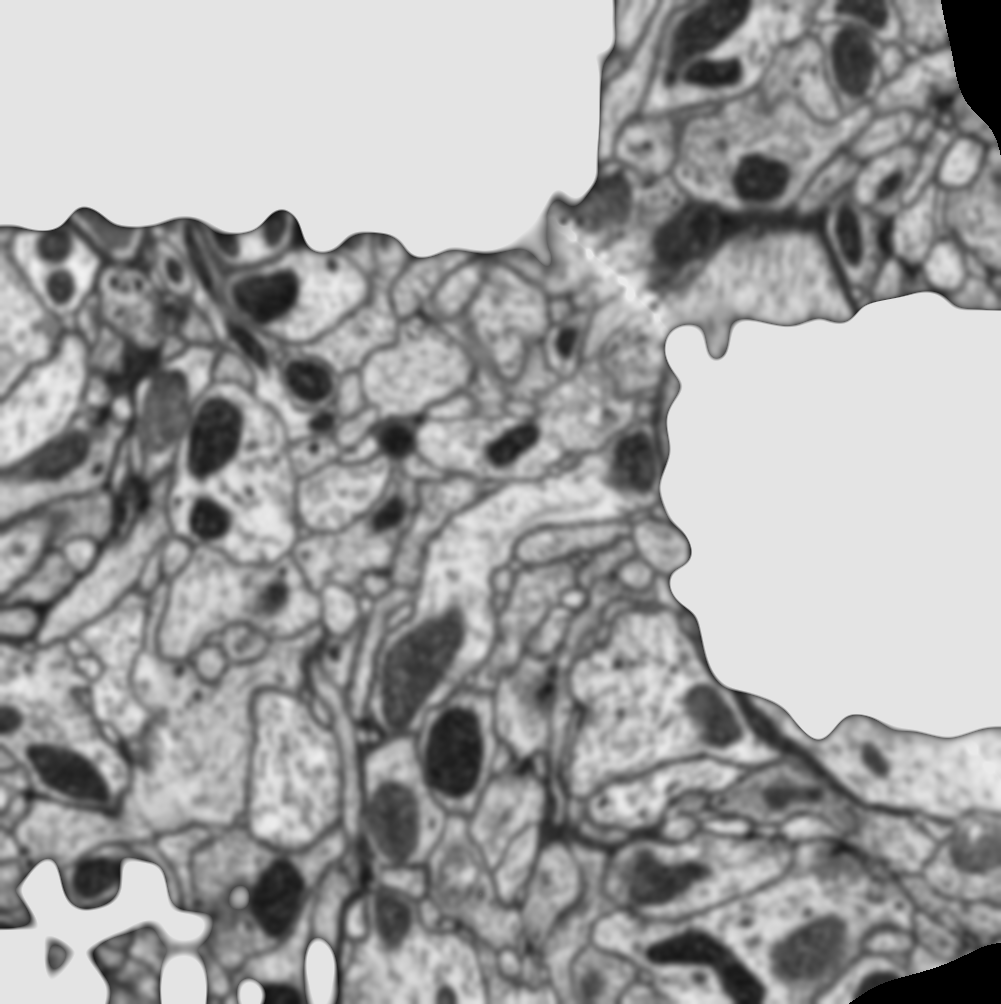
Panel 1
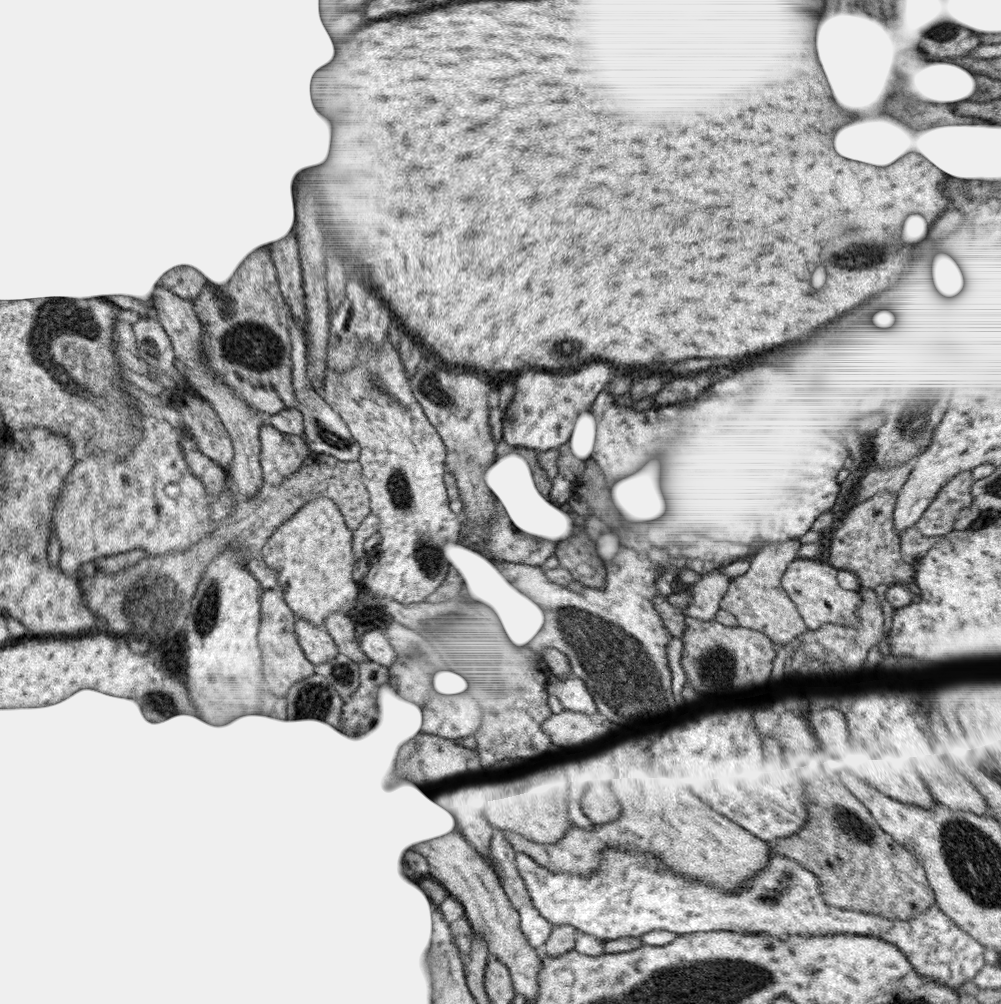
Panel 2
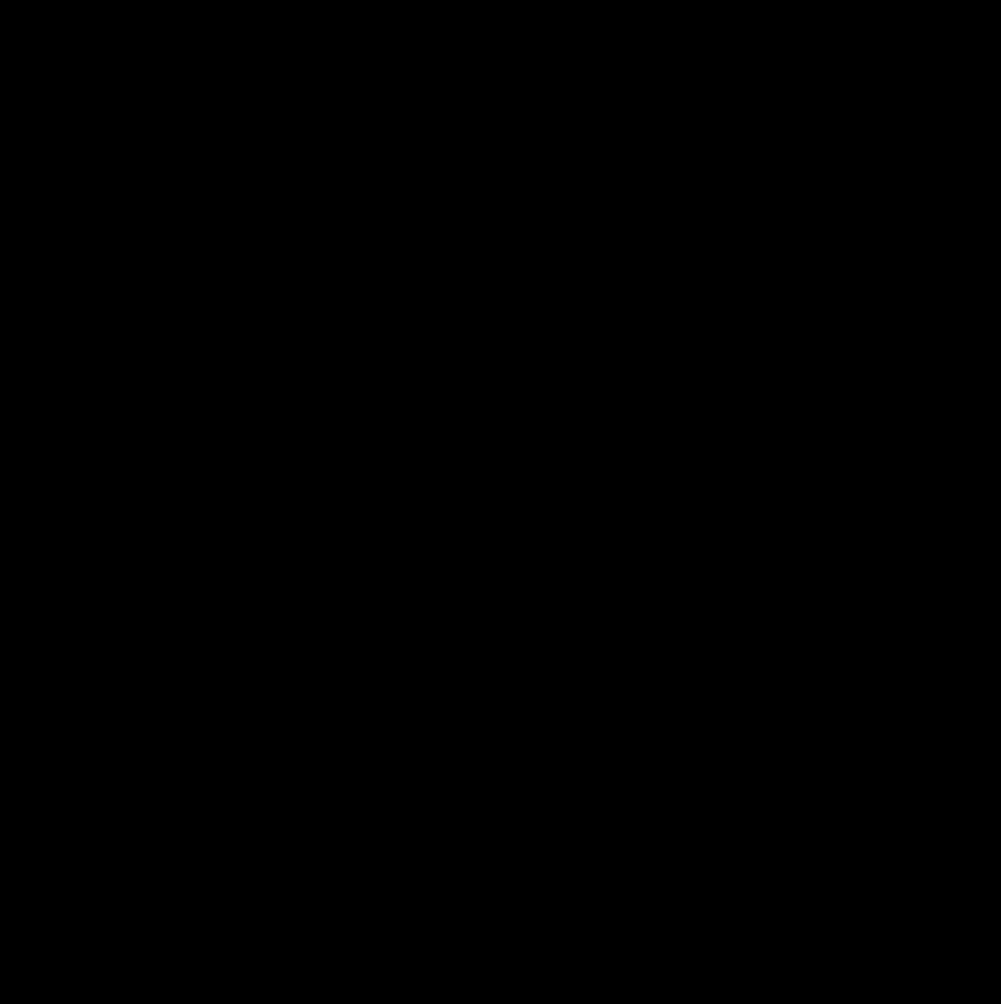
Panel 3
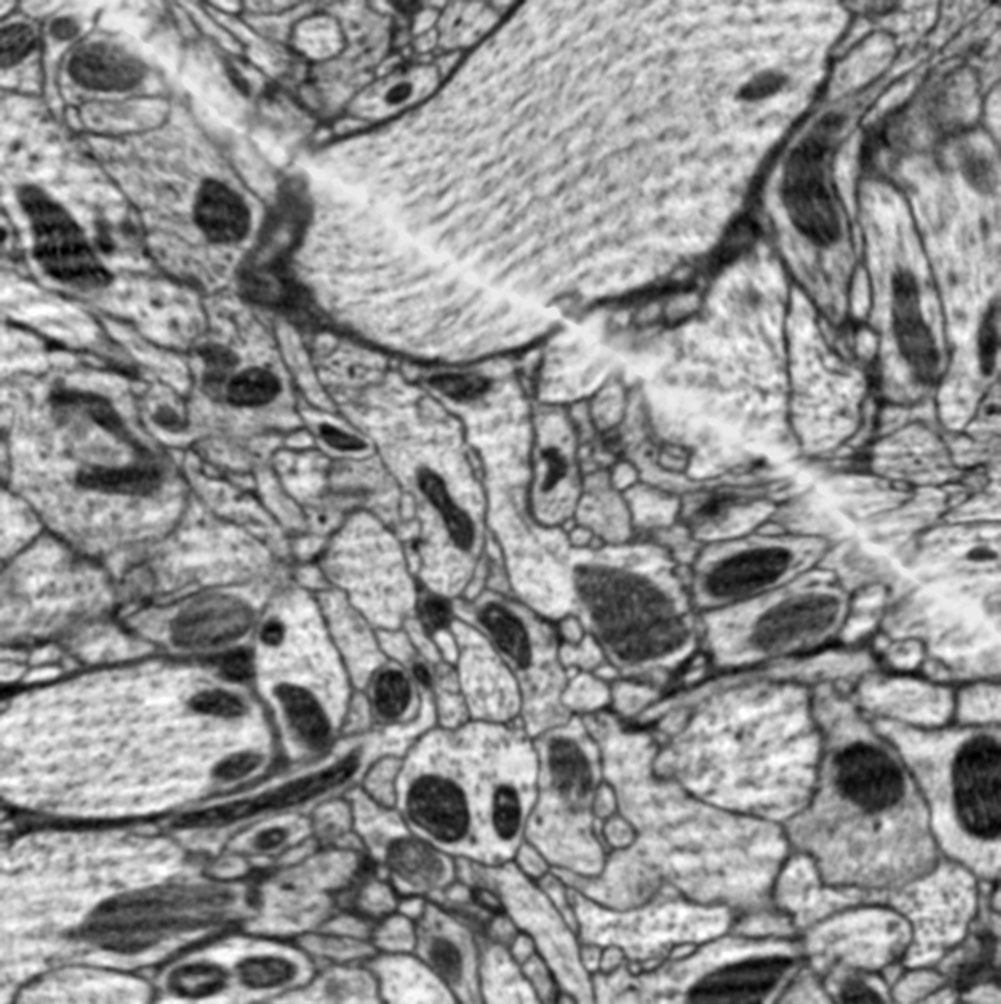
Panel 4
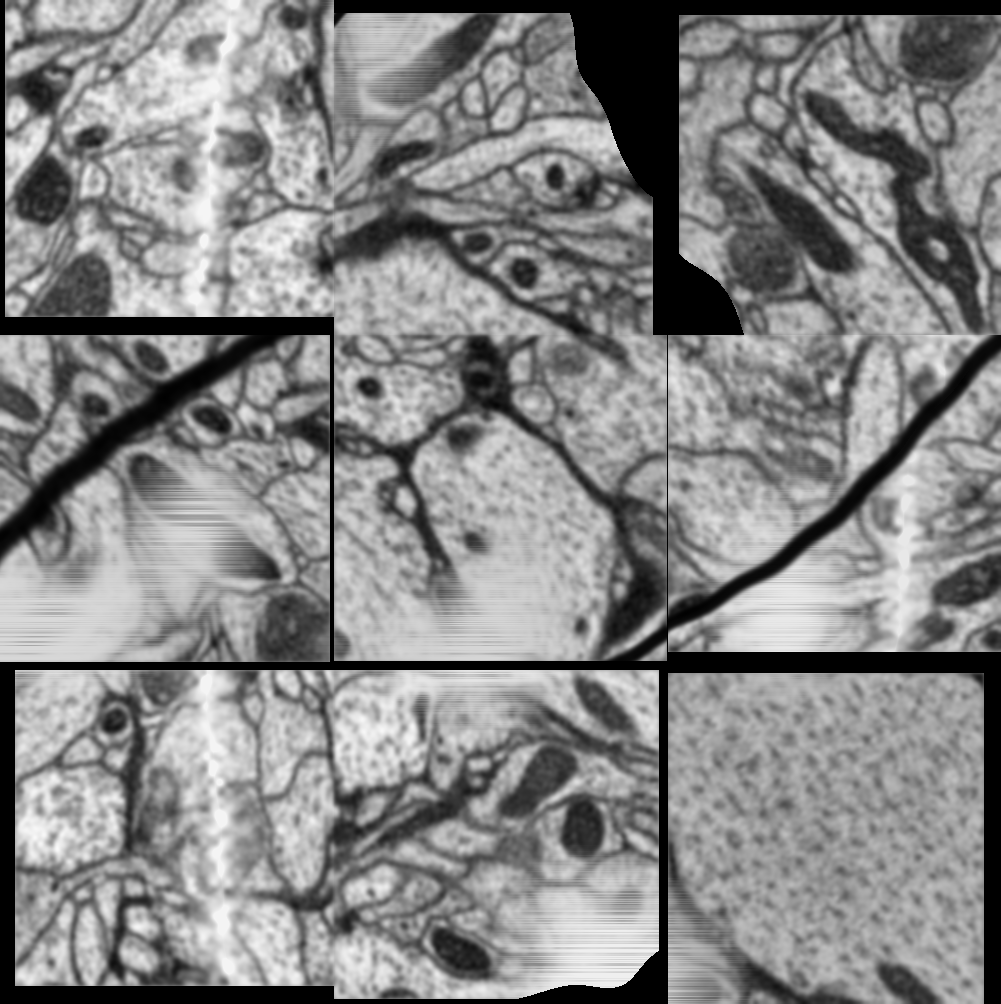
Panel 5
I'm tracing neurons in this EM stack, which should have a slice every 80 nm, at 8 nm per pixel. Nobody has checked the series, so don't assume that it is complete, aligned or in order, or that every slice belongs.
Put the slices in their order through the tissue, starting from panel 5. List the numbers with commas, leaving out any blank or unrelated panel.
5, 2, 4, 1

